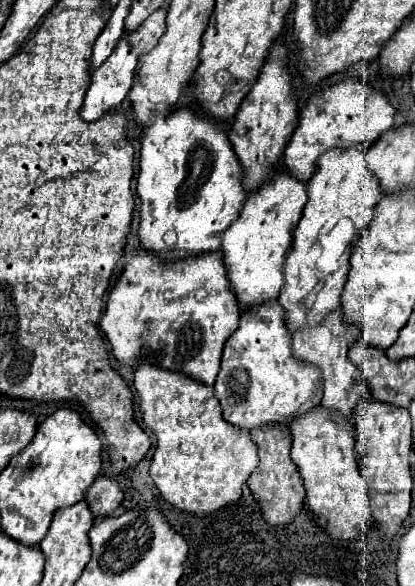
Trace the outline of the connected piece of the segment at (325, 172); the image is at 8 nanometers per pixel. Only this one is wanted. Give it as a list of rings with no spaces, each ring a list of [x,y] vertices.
[[[363,144],[351,148],[331,148],[321,154],[317,172],[307,182],[307,204],[303,218],[293,232],[293,248],[283,266],[285,286],[279,302],[287,310],[287,328],[315,324],[327,308],[341,304],[341,292],[347,282],[349,256],[361,232],[371,224],[371,214],[383,196],[379,180],[367,168],[367,150]]]

